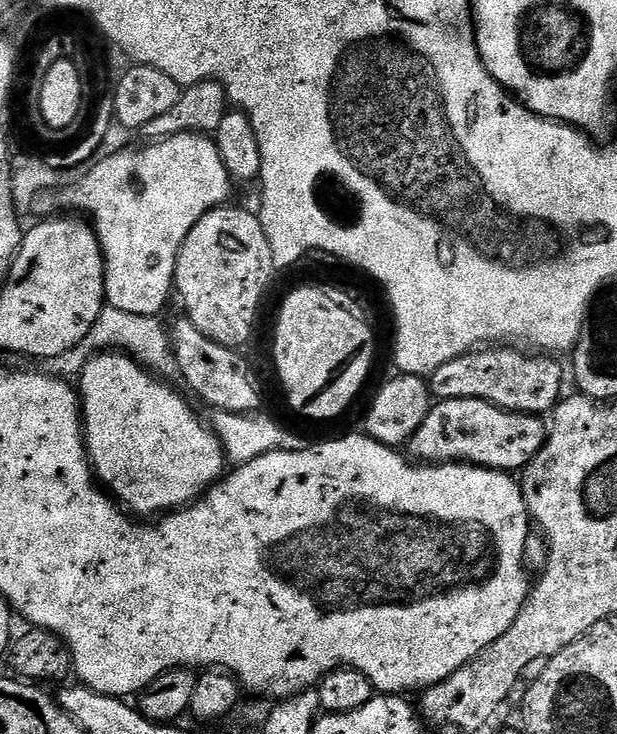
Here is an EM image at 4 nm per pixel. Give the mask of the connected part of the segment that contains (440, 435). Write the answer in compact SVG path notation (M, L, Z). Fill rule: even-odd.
M454 398L433 403L432 409L426 414L426 422L418 426L406 448L417 461L425 464L476 464L480 468L516 474L535 458L538 450L542 450L547 438L548 428L539 416L511 412L478 398Z

